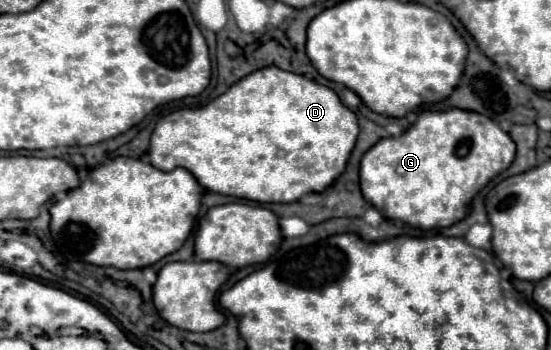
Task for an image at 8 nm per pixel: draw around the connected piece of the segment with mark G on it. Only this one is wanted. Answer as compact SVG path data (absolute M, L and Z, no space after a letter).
M461 109L423 111L417 123L411 125L399 139L381 139L363 155L359 183L363 197L367 195L367 201L385 219L399 219L419 229L449 227L467 215L467 205L473 199L473 195L481 187L485 187L495 175L499 175L499 171L507 169L513 159L513 139L489 117Z

